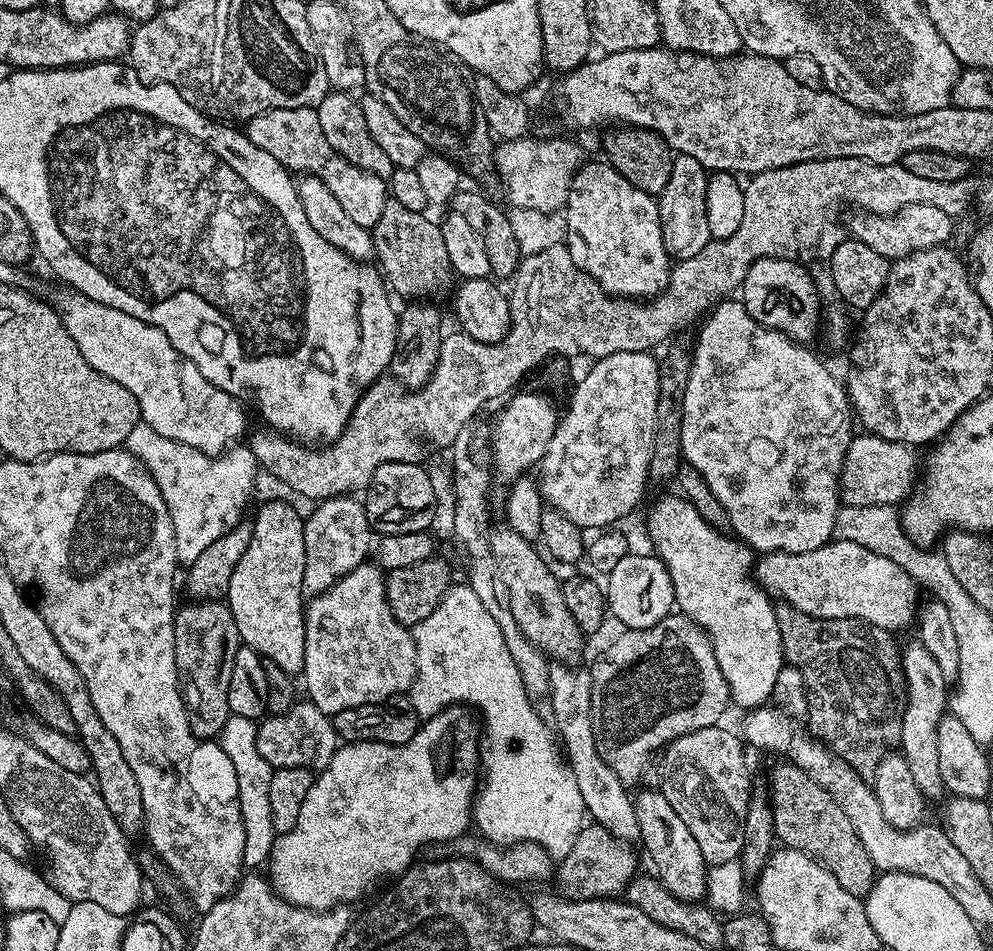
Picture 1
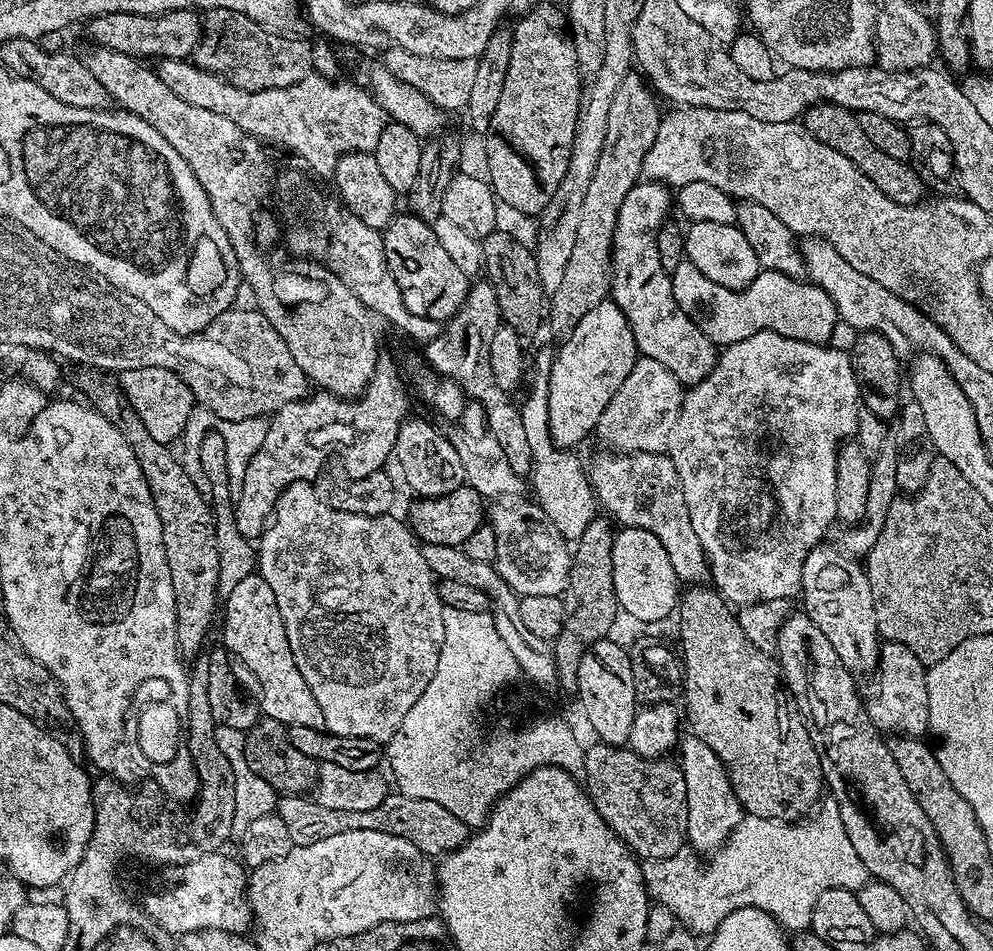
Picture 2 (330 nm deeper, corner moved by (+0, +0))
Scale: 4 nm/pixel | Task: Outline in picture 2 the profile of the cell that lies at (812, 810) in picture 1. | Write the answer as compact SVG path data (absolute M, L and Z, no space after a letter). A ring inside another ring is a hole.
M692 586L687 591L685 596L683 593L679 597L678 617L683 665L682 701L692 727L689 728L691 735L702 738L728 767L734 794L747 815L781 822L796 822L807 817L821 803L820 791L823 793L826 785L812 733L784 687L779 663L746 638L737 613L715 587Z

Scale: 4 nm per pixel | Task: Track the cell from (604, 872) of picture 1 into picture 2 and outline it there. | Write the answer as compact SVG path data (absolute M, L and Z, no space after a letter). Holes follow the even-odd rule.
M598 743L584 750L583 783L598 814L641 861L678 854L688 838L686 782L679 763L639 756L627 746Z

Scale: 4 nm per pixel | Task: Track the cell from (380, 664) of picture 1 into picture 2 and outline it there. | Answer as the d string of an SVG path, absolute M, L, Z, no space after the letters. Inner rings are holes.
M297 482L282 493L276 503L274 519L264 529L264 535L258 540L258 574L274 590L274 598L278 601L278 610L282 614L282 622L286 626L286 638L290 638L290 650L294 650L294 662L298 662L298 670L302 670L302 678L306 678L306 686L310 686L310 694L318 706L322 706L324 728L335 736L346 738L370 738L386 742L394 738L398 726L402 726L402 718L406 718L410 706L422 698L422 690L430 686L430 678L434 678L434 670L438 670L438 654L442 654L441 604L436 590L437 577L426 566L426 558L422 558L422 547L413 531L403 519L395 520L395 515L363 516L350 514L330 505L322 499L305 482Z

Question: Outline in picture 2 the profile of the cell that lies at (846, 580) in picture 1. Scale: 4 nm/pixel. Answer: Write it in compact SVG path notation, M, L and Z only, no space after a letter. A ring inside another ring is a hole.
M633 452L631 454L604 454L590 467L592 491L599 507L609 512L609 517L616 516L615 523L626 528L650 530L662 546L666 546L666 555L670 557L670 566L674 566L677 581L688 586L700 586L709 579L710 569L708 555L704 553L702 542L698 542L698 534L694 534L694 526L690 522L690 510L686 506L686 498L682 494L682 482L678 478L678 470L674 470L674 462L667 454L658 452Z

